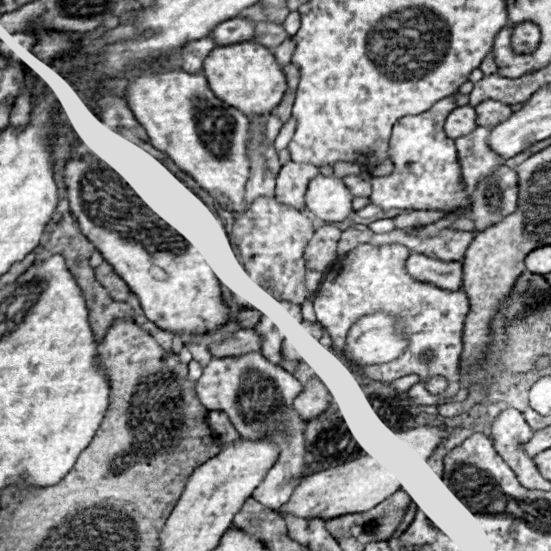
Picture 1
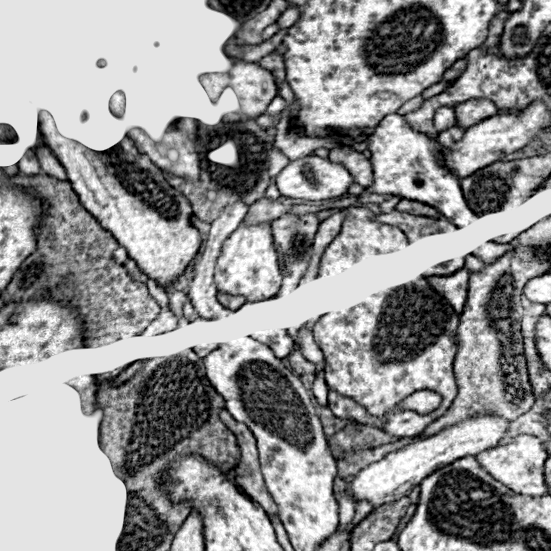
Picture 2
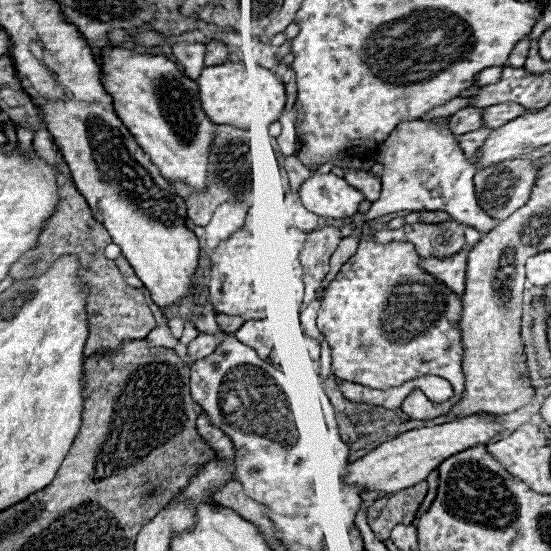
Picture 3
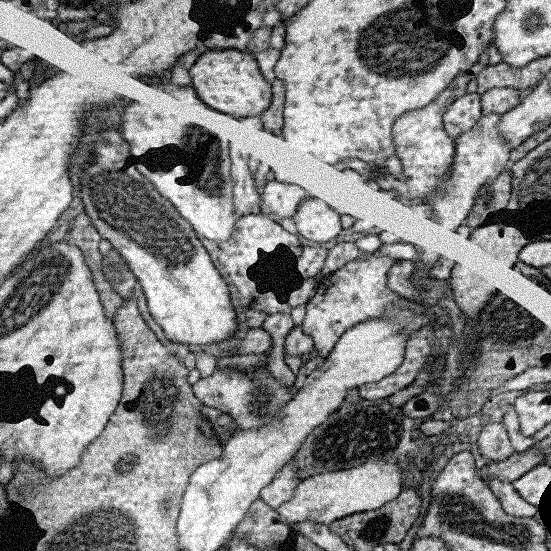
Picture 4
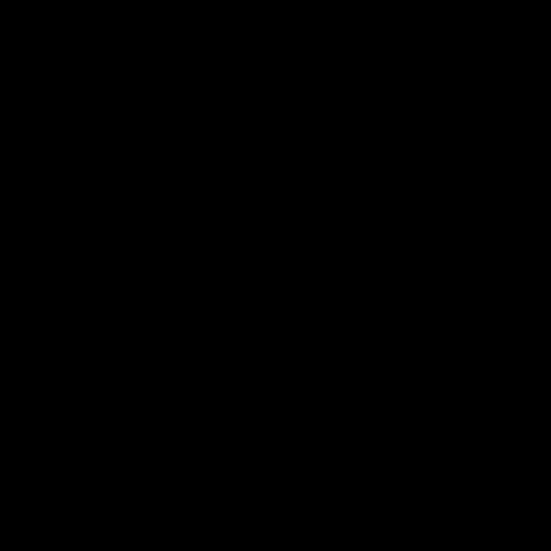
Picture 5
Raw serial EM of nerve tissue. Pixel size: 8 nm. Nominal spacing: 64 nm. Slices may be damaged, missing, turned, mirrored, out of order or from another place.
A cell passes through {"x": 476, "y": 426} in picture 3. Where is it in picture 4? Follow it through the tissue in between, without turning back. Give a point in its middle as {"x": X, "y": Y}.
{"x": 327, "y": 496}

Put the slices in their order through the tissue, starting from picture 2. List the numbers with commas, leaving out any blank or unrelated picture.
2, 3, 1, 4

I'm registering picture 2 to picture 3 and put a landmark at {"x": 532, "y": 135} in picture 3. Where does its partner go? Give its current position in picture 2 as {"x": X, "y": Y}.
{"x": 513, "y": 135}

